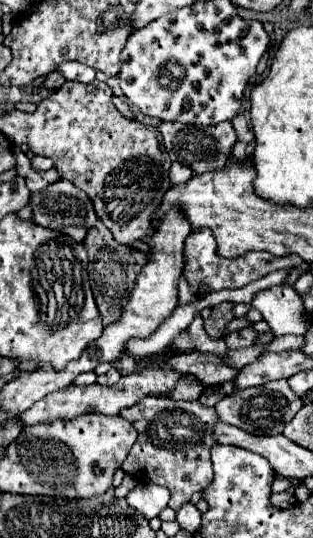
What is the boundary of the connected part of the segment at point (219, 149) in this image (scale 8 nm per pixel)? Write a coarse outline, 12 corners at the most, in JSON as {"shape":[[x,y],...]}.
{"shape":[[229,121],[163,123],[171,159],[195,173],[221,169],[237,141]]}

